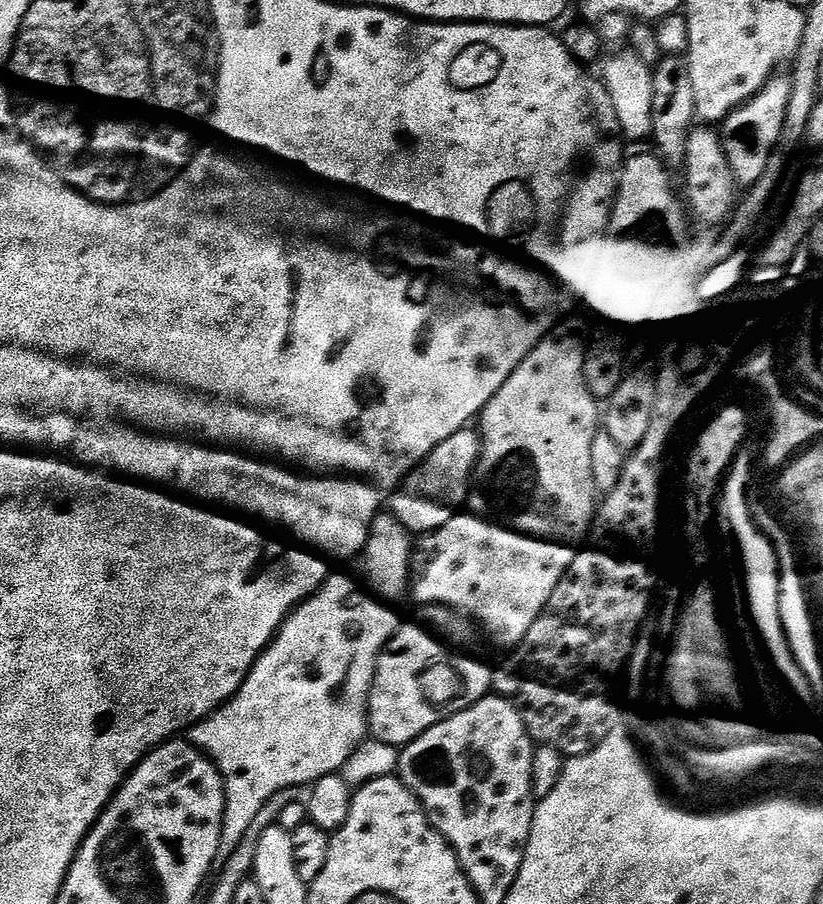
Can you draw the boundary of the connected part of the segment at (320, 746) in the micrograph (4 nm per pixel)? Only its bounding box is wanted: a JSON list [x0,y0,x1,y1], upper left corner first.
[191,515,413,861]

